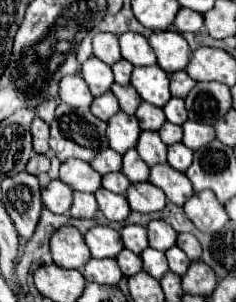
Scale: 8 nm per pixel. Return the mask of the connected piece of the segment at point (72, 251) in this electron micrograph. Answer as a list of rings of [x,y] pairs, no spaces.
[[[65,225],[51,235],[51,255],[53,261],[65,269],[83,269],[91,259],[83,233],[73,225]]]

